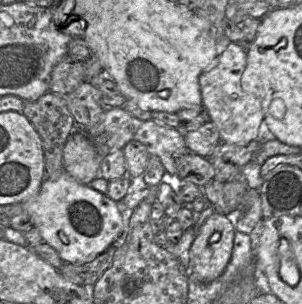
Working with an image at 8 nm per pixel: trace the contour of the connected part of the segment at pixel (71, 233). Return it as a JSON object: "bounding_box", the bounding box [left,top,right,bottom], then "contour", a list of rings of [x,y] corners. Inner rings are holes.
{"bounding_box":[21,171,124,264],"contour":[[[63,171],[56,180],[44,179],[39,192],[21,204],[43,241],[53,247],[64,263],[84,264],[108,249],[124,232],[116,201],[77,181]]]}

